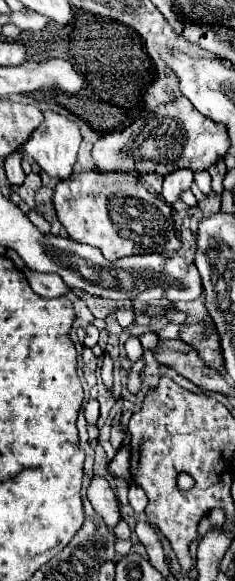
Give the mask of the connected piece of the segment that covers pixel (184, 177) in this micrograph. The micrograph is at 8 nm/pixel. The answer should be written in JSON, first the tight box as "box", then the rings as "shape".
{"box":[161,170,193,202],"shape":[[[179,170],[179,172],[171,172],[165,176],[165,182],[163,182],[163,190],[161,190],[161,196],[167,200],[167,202],[175,202],[179,200],[179,194],[183,190],[189,190],[193,184],[193,172],[187,172],[187,170]]]}

